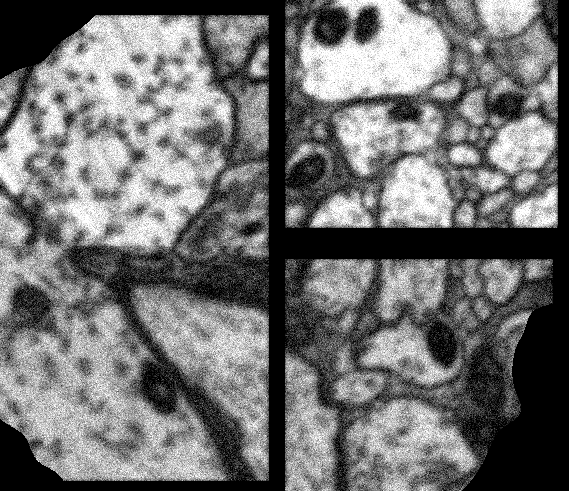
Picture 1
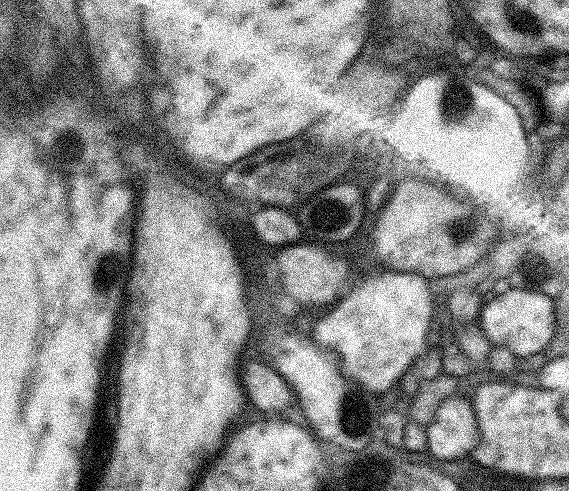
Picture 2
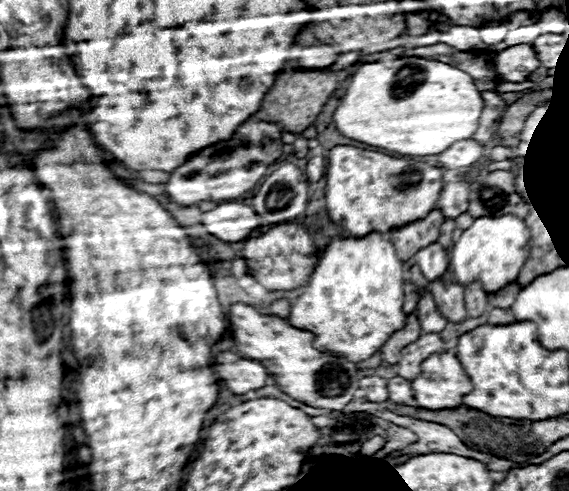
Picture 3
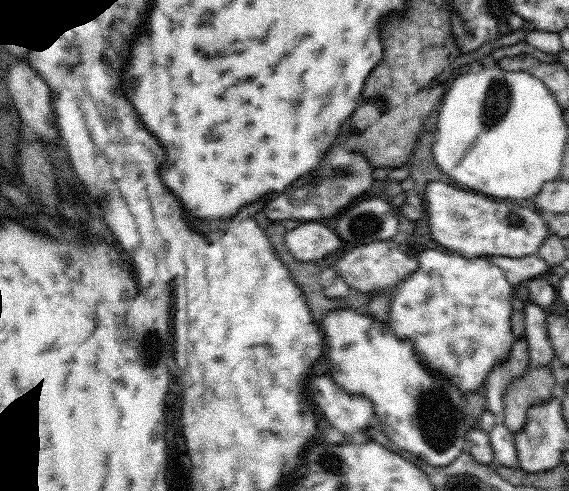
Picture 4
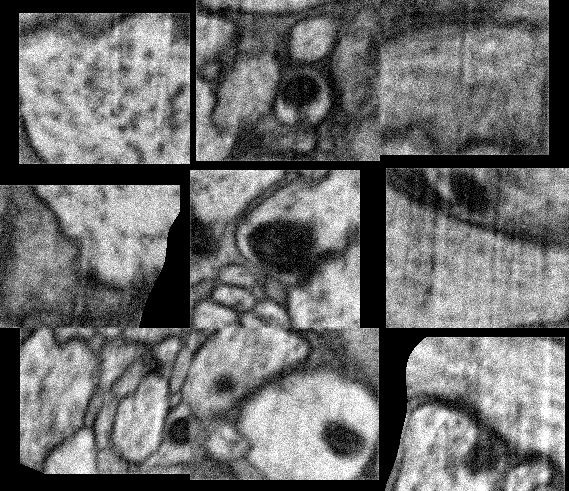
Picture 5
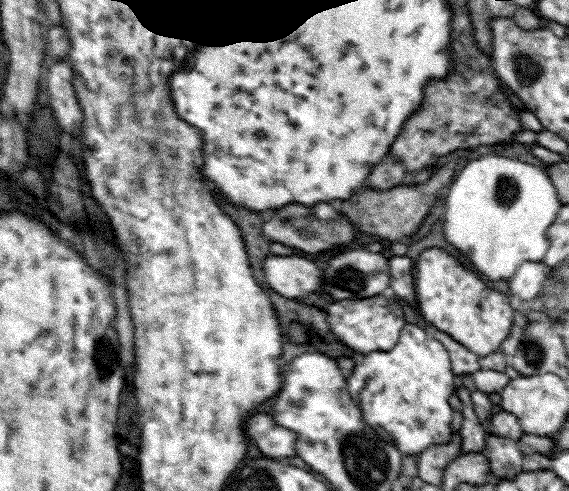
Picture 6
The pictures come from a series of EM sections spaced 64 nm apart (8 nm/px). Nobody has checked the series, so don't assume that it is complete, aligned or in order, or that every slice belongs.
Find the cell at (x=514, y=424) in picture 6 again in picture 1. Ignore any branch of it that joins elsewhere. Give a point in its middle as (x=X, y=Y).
(x=525, y=182)

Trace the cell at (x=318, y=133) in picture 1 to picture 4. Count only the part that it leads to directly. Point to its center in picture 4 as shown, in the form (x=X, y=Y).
(x=412, y=209)

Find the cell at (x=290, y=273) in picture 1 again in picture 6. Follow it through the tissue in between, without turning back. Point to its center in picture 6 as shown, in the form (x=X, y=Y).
(x=295, y=277)

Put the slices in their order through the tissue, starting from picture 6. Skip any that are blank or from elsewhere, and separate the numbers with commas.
6, 5, 4, 3, 2, 1

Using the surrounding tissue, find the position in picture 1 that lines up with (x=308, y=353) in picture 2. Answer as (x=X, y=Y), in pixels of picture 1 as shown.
(x=381, y=333)

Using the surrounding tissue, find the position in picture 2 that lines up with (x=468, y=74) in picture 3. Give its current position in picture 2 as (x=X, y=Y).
(x=515, y=109)

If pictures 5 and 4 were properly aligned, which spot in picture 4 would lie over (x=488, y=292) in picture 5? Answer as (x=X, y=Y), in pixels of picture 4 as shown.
(x=237, y=289)

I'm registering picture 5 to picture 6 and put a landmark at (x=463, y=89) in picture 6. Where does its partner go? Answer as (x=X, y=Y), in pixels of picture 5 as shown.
(x=53, y=280)

